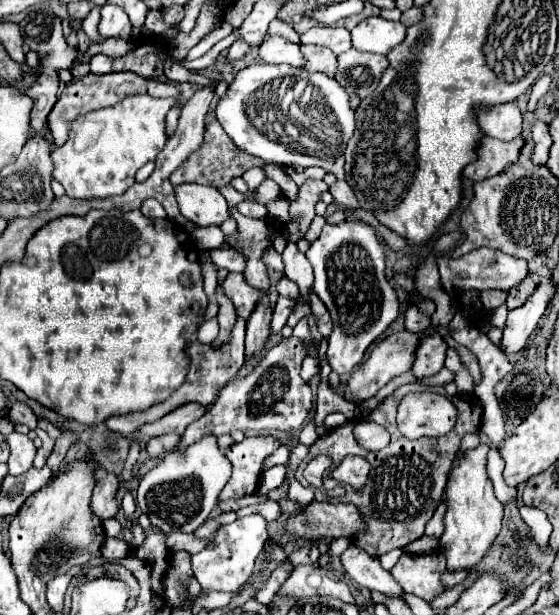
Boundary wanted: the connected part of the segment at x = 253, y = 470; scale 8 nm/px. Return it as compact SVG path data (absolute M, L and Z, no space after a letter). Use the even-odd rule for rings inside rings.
M254 436L242 442L234 442L226 450L226 458L232 462L232 478L218 500L238 500L258 490L264 460L280 448L280 440L274 436Z

